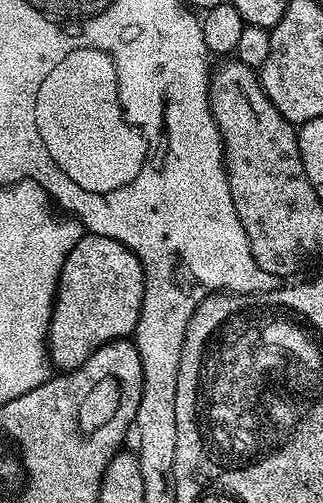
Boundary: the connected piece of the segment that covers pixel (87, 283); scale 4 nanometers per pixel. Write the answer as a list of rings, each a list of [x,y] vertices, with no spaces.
[[[86,232],[71,247],[57,281],[57,298],[49,320],[49,360],[58,370],[78,369],[99,347],[128,338],[141,318],[145,267],[115,239]]]

